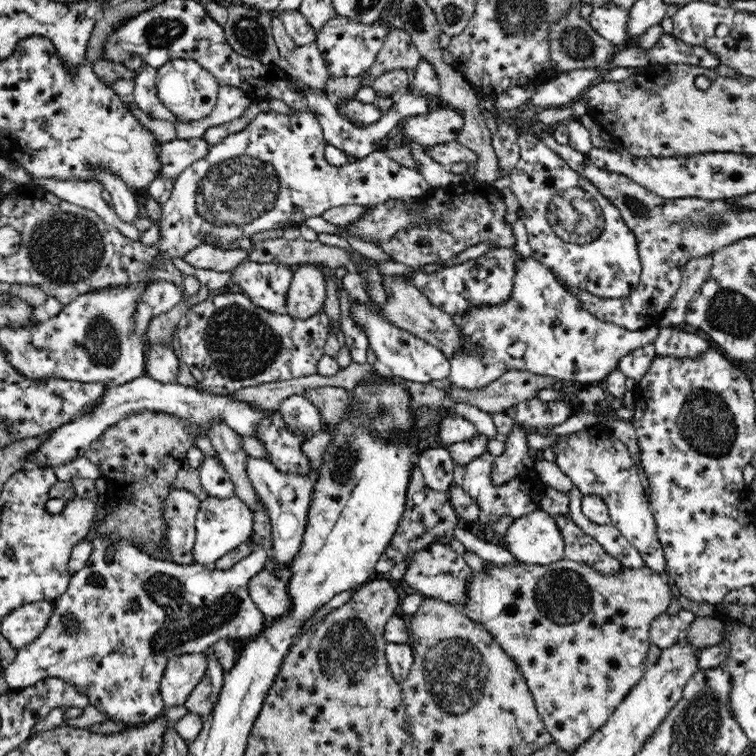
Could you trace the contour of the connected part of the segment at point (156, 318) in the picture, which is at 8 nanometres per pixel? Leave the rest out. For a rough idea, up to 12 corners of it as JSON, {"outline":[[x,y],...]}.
{"outline":[[202,284],[198,294],[187,295],[172,310],[151,316],[146,342],[168,343],[174,325],[190,306],[208,297]]}

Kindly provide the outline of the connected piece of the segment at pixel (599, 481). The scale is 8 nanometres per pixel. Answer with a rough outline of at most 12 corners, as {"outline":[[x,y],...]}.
{"outline":[[613,428],[560,436],[554,463],[647,568],[667,570],[651,500]]}

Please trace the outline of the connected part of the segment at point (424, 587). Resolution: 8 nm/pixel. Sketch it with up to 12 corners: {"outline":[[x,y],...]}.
{"outline":[[436,540],[411,552],[403,579],[460,604],[471,569]]}

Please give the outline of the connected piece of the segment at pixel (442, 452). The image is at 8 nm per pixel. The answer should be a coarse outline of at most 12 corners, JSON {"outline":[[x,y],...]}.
{"outline":[[424,449],[416,466],[433,490],[448,492],[455,465],[447,449]]}

